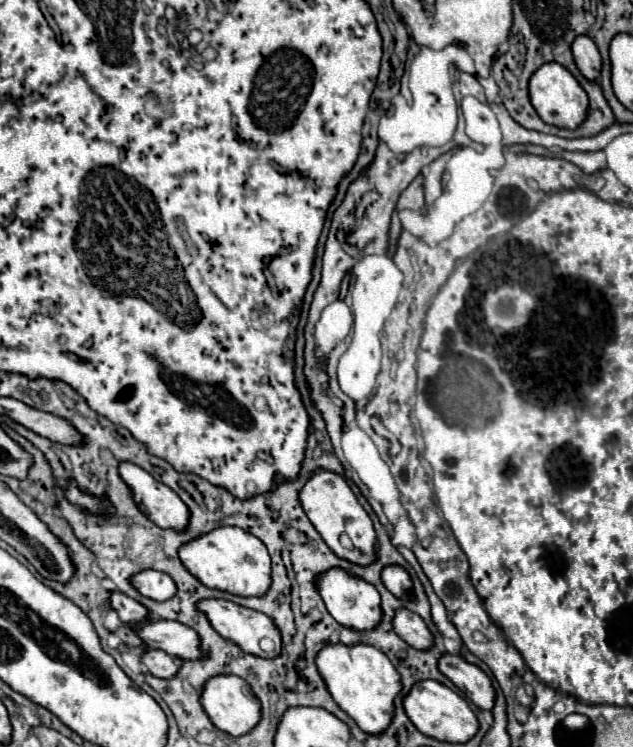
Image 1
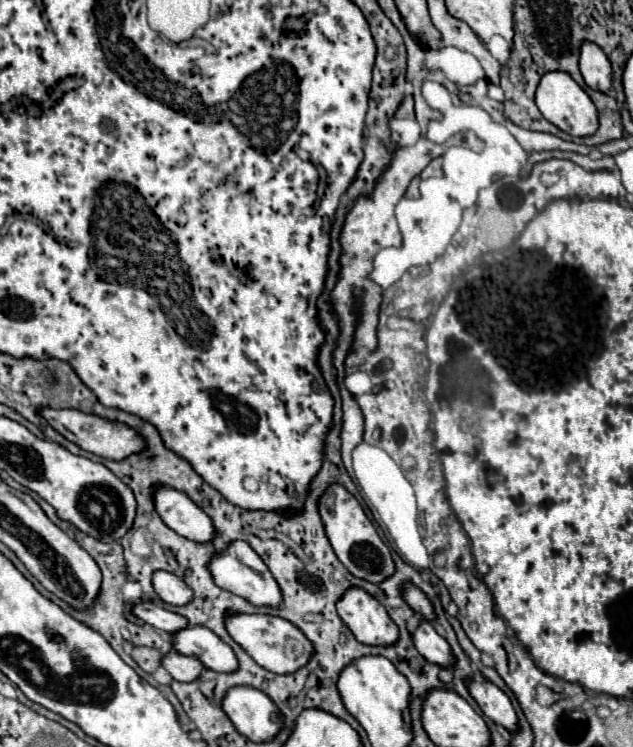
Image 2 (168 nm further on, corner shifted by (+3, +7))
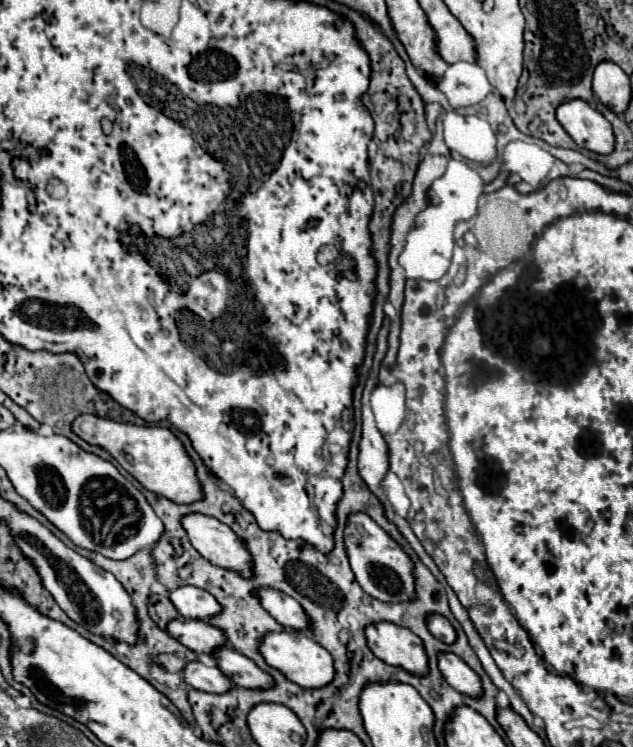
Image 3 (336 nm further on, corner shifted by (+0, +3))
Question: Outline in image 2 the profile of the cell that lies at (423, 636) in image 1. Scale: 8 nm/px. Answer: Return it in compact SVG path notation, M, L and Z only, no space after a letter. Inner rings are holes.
M422 621L418 625L418 629L412 633L412 637L414 637L416 649L420 651L420 655L426 657L426 661L446 667L446 669L450 669L456 663L452 647L448 645L448 641L444 637L440 637L436 633L436 629L432 627L430 621Z

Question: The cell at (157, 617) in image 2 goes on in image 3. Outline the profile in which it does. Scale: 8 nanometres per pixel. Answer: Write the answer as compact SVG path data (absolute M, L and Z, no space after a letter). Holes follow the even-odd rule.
M171 619L165 631L195 653L211 653L215 647L225 643L223 631L199 619Z

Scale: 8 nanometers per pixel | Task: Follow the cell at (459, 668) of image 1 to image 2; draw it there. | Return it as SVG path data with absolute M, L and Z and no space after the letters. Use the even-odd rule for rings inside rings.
M474 677L468 679L468 689L486 717L490 717L496 725L504 727L506 731L516 729L518 717L504 691L500 691L488 679L474 679Z

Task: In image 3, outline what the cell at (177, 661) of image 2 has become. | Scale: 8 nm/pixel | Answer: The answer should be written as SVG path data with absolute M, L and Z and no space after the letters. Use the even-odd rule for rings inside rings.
M189 661L183 667L183 679L189 687L207 693L225 693L233 687L233 683L217 667L207 667L201 661Z

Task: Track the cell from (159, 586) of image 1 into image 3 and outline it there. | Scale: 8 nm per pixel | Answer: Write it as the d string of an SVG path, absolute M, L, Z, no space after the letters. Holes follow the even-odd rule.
M181 585L169 591L169 599L179 611L179 615L183 615L185 619L205 621L211 615L219 613L219 603L215 601L215 597L211 597L211 593L207 593L205 589L193 585Z

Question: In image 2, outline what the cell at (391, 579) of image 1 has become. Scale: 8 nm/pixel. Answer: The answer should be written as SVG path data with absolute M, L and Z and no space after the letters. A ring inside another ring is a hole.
M404 585L404 599L406 599L406 603L416 611L416 613L420 613L422 615L422 619L426 619L426 621L434 621L436 619L436 613L434 613L434 607L432 607L432 603L428 601L428 597L418 589L418 587L414 587L414 585Z

